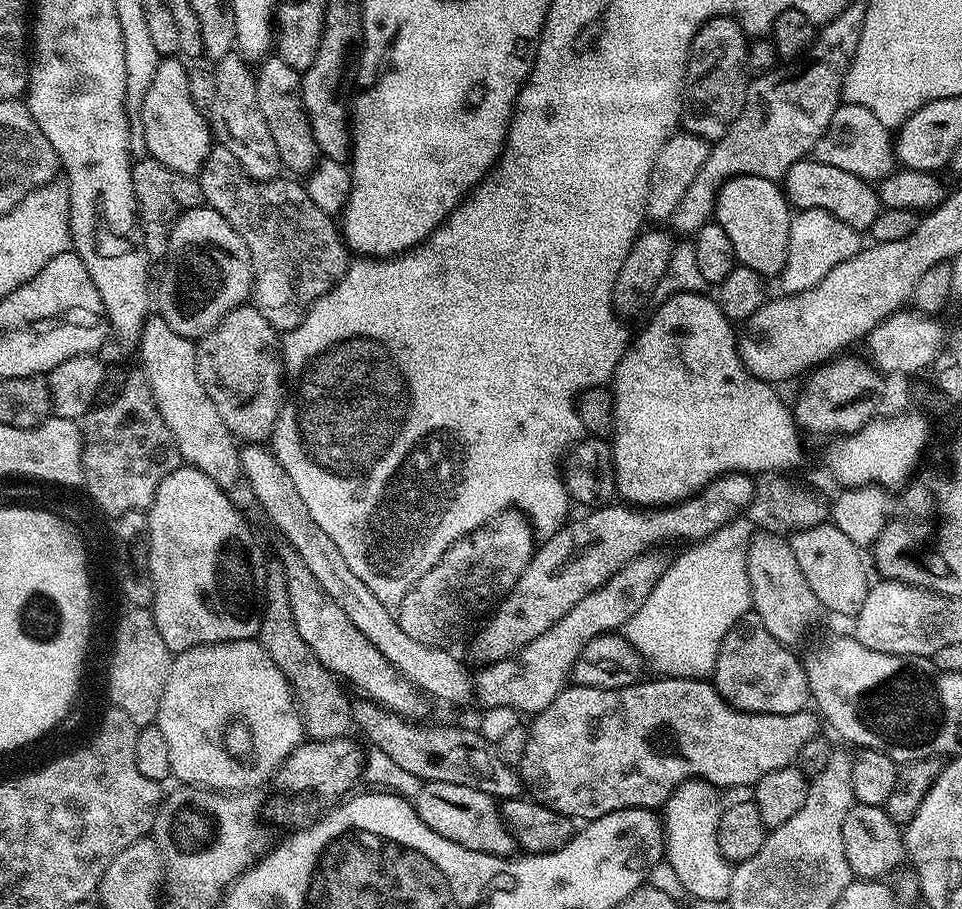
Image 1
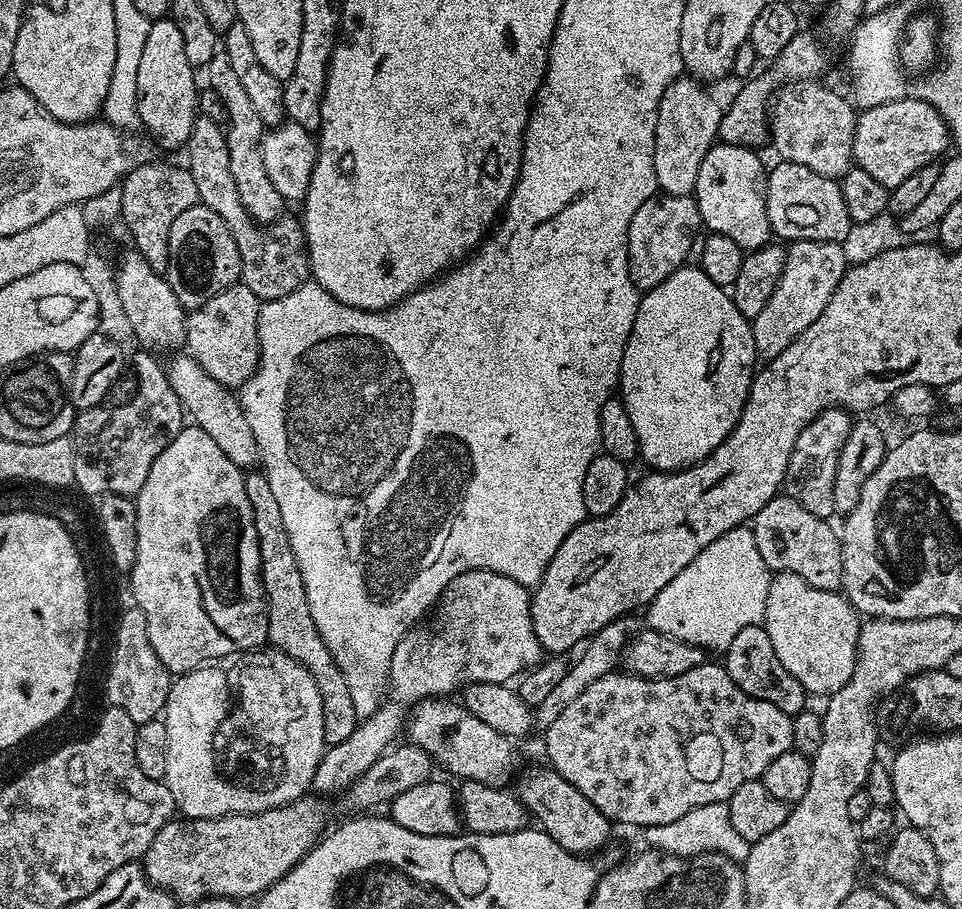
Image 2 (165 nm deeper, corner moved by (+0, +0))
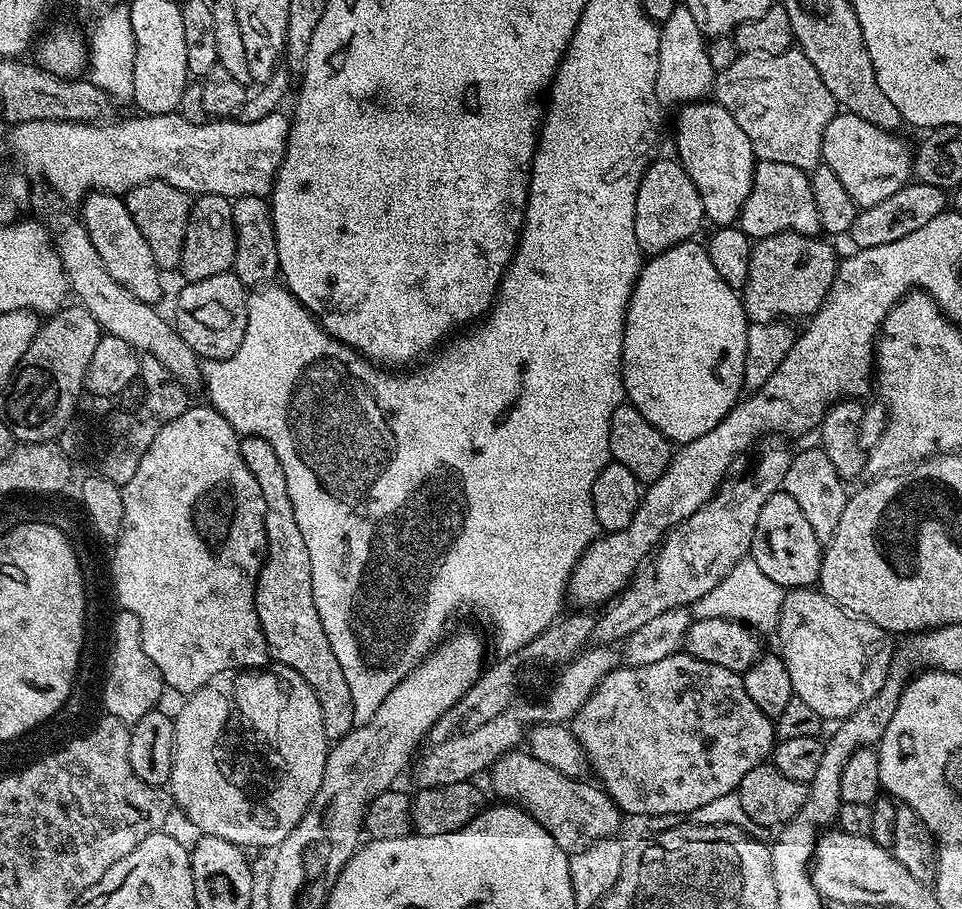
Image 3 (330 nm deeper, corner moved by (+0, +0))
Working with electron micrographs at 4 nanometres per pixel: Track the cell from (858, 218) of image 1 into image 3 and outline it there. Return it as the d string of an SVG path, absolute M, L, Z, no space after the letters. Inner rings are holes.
M759 161L756 169L752 171L750 194L740 211L738 226L749 238L756 240L779 232L820 236L822 229L818 206L814 206L809 173L798 166L786 166L786 162Z

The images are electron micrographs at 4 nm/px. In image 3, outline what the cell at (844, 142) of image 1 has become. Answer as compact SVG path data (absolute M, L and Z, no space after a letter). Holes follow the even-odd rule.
M789 50L773 56L749 52L737 55L736 60L726 66L726 70L715 73L714 100L726 109L734 122L738 122L746 138L750 138L750 146L757 161L786 162L786 166L798 166L805 170L817 168L822 163L822 134L838 114L838 105L830 90L826 90L826 82L818 78L818 70L814 70L806 54Z

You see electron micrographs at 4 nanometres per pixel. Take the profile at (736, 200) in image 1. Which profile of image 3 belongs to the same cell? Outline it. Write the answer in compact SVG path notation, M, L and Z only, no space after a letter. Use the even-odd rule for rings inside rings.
M697 102L685 105L676 116L676 152L680 165L690 174L690 182L698 190L702 198L702 210L704 219L712 226L732 226L740 219L740 211L750 194L752 185L752 171L758 163L756 155L752 152L750 138L730 118L730 114L721 104L715 102Z

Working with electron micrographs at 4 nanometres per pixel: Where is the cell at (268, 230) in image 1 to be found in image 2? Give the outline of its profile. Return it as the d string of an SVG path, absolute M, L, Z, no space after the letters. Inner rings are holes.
M197 115L194 130L190 130L190 138L186 145L188 173L194 178L194 186L198 186L200 203L205 204L234 234L234 242L240 255L240 280L261 302L282 298L298 286L309 283L308 243L304 241L304 226L299 219L285 214L267 226L257 224L251 214L242 206L242 198L238 198L238 186L234 186L234 174L230 174L230 154L228 138L218 122L210 122L210 118Z

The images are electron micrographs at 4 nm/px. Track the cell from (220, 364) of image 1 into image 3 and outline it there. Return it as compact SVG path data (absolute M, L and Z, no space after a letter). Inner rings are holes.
M229 270L214 274L214 278L189 280L183 286L176 296L176 333L201 361L230 358L242 346L242 338L246 338L248 292L244 284Z

